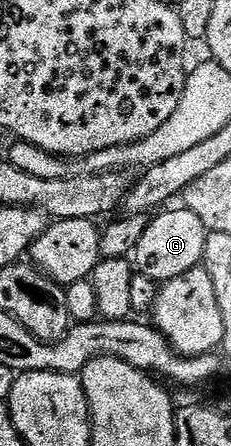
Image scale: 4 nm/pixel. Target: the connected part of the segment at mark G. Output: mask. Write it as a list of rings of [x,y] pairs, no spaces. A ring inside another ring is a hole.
[[[169,207],[158,212],[150,220],[131,255],[136,272],[147,275],[152,281],[158,283],[170,281],[187,271],[198,268],[203,259],[203,247],[207,243],[209,234],[199,215],[195,215],[190,209],[184,207],[173,208]]]

